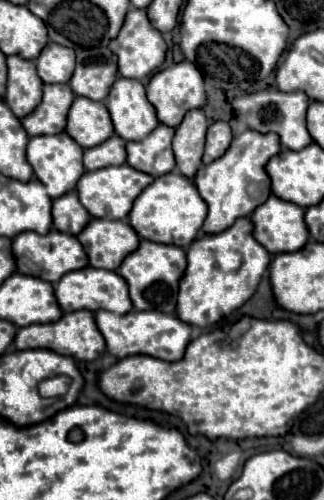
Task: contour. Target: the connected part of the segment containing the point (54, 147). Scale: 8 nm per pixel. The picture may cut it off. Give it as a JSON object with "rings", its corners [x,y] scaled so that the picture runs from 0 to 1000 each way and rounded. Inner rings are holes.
{"rings":[[[185,264],[167,272],[99,272],[86,280],[80,316],[86,316],[93,332],[105,336],[111,356],[136,368],[154,396],[179,396],[204,384],[222,384],[241,356],[259,348],[253,292],[241,292],[204,264]]]}

